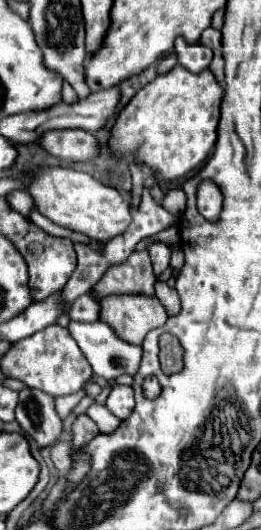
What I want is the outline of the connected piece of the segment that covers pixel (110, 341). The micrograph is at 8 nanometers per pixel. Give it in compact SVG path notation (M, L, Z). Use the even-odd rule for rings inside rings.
M100 320L92 322L92 324L70 322L68 330L70 330L72 338L78 342L80 350L84 352L84 356L90 362L96 376L102 376L108 382L114 382L120 374L134 376L138 372L138 366L140 366L140 360L142 360L142 346L134 346L134 344L128 344L128 342L120 340L108 324L104 324Z

